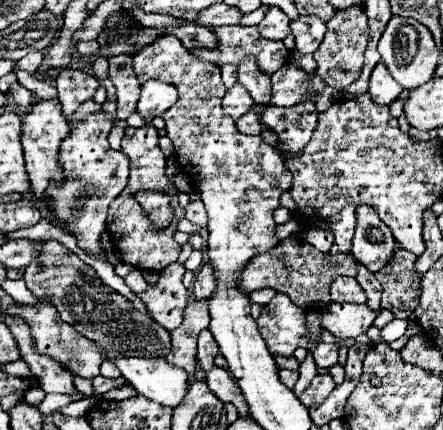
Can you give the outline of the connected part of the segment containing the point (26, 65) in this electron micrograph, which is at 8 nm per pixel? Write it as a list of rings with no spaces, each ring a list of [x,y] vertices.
[[[34,50],[34,52],[28,52],[24,58],[20,58],[20,60],[18,60],[18,66],[20,66],[22,70],[34,74],[34,72],[38,70],[42,58],[44,58],[44,52],[36,52],[36,50]]]

